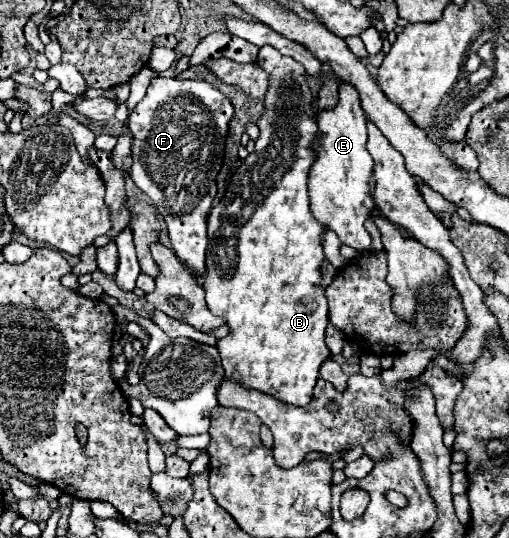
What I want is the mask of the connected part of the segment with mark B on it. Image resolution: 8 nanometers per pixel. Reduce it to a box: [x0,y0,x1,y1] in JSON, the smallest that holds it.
[204,46,330,406]

